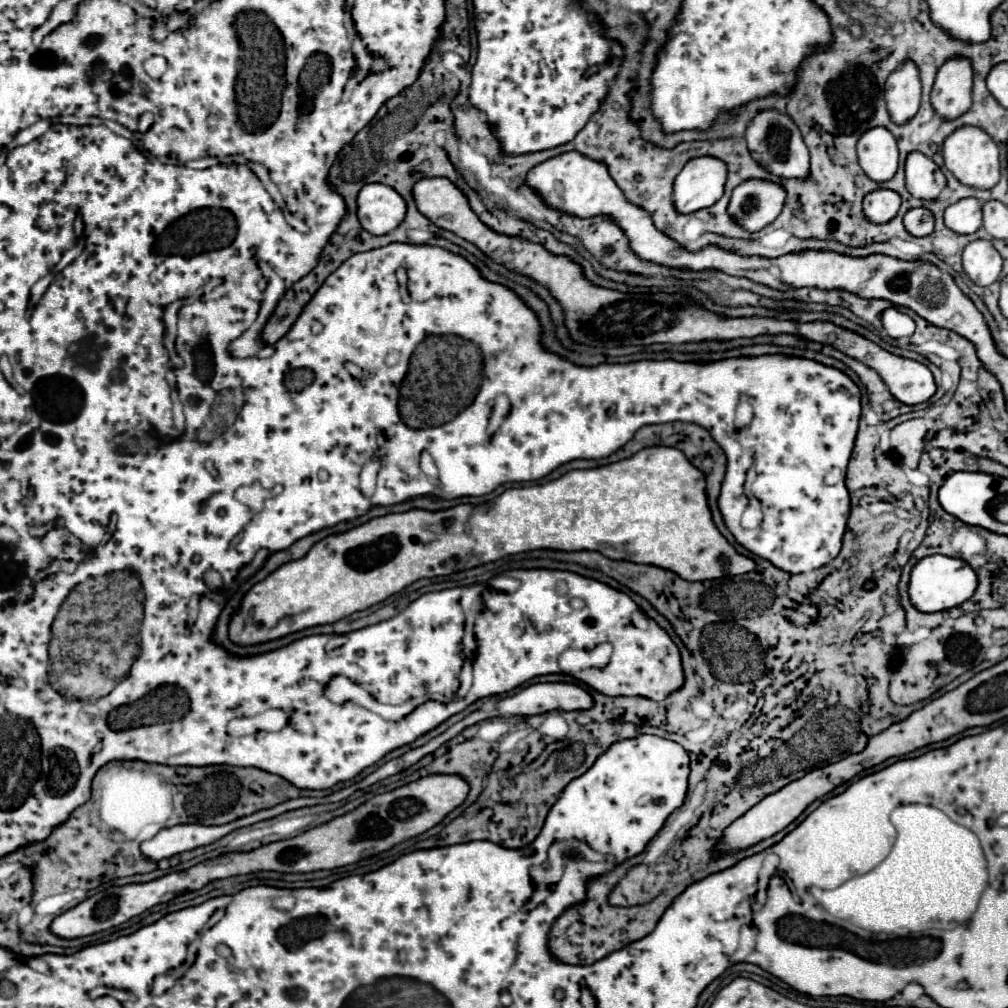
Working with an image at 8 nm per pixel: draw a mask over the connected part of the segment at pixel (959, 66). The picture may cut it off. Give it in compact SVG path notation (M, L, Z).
M948 59L940 67L934 87L932 105L944 119L956 119L972 105L972 63L968 59Z

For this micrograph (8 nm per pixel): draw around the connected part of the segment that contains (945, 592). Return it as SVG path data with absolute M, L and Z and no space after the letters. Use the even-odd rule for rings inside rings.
M930 555L918 561L912 569L910 577L910 601L914 603L916 609L924 613L936 613L936 611L946 611L952 607L962 605L968 601L978 587L978 577L974 569L958 557L946 557L946 555Z

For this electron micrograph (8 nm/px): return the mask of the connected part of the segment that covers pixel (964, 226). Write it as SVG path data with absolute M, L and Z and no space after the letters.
M974 197L952 203L944 211L944 223L954 233L974 233L982 225L982 203Z

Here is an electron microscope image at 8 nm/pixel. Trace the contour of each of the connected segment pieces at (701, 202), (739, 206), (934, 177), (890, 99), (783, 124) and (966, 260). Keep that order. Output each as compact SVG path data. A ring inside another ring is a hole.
M704 155L690 159L674 181L674 205L680 213L692 213L714 205L724 195L728 167L724 161Z
M746 179L734 189L728 213L748 231L760 231L780 215L784 199L786 189L780 183L766 179Z
M912 151L906 157L906 189L918 199L938 199L946 187L946 179L940 167L920 151Z
M906 59L886 79L886 105L894 123L902 125L920 107L920 69Z
M766 109L756 113L756 117L750 121L746 129L746 143L752 153L752 157L770 173L778 177L806 177L810 167L808 149L804 145L802 133L796 127L794 119L790 115L784 115L776 109Z
M972 241L964 247L962 267L976 285L990 285L1000 277L1002 257L992 241Z

